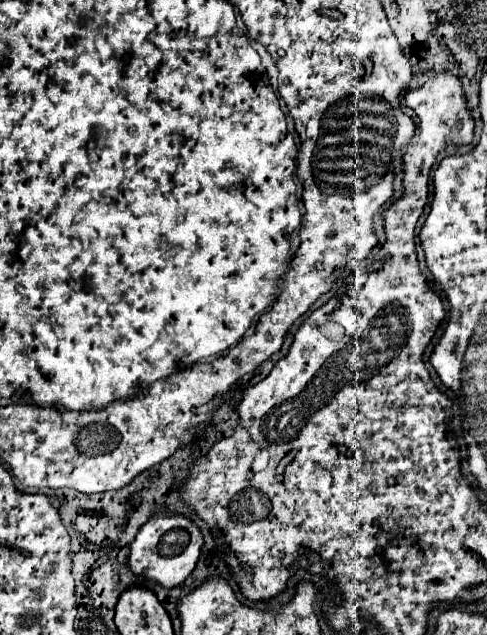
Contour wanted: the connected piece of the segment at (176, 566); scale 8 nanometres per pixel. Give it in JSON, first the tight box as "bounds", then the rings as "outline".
{"bounds":[127,509,203,589],"outline":[[[163,509],[163,513],[153,515],[153,519],[149,519],[145,527],[141,527],[135,539],[131,541],[127,565],[133,575],[155,581],[165,589],[173,589],[181,585],[195,569],[201,545],[203,545],[203,535],[187,517]]]}

